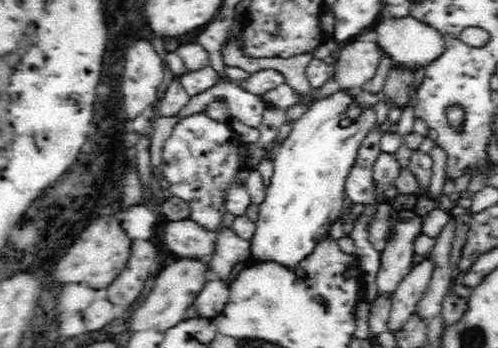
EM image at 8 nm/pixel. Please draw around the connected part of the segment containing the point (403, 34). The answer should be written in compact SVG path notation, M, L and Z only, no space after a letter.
M381 16L377 25L372 28L376 31L376 42L382 46L383 53L391 55L393 64L402 64L406 68L421 69L438 59L446 49L442 34L434 27L430 27L412 16L385 18Z

